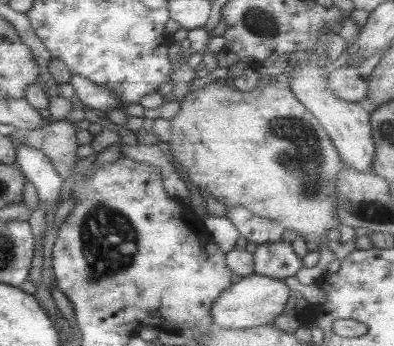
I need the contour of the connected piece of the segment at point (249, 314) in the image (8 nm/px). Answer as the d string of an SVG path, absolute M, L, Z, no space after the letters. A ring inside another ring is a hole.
M253 273L242 277L240 281L230 285L212 305L213 324L225 329L243 329L268 325L277 315L283 312L292 291L284 279L272 278Z

